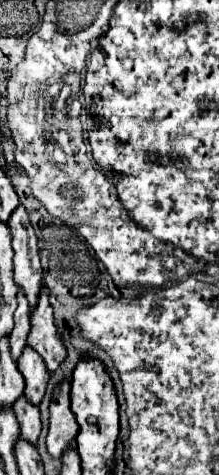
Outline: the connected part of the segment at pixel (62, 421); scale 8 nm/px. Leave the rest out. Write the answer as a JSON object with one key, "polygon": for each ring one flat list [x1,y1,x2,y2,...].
{"polygon":[[61,382,55,388,55,398,51,404,51,426,47,434,47,450,53,458,61,458,63,452,71,446,75,436,79,434,79,424,71,410,69,400,69,382]]}

